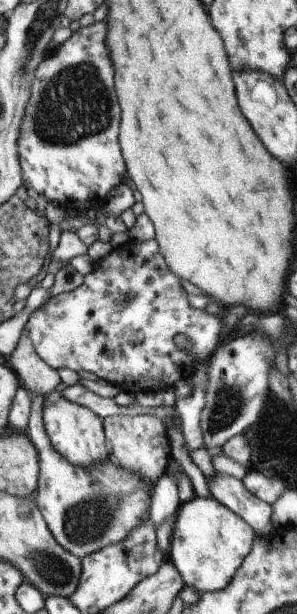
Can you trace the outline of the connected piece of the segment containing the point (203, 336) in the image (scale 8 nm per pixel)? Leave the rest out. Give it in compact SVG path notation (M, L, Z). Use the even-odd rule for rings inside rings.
M156 238L147 242L131 240L125 246L112 249L99 264L84 277L84 283L77 290L49 298L49 304L41 305L31 314L26 330L47 364L57 369L68 367L74 371L93 372L122 391L135 394L141 390L173 388L181 378L192 376L197 358L207 362L219 348L223 317L189 304L181 277L169 268ZM187 339L191 342L191 350L181 350L180 340Z

